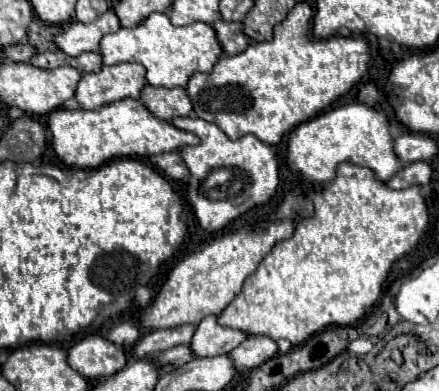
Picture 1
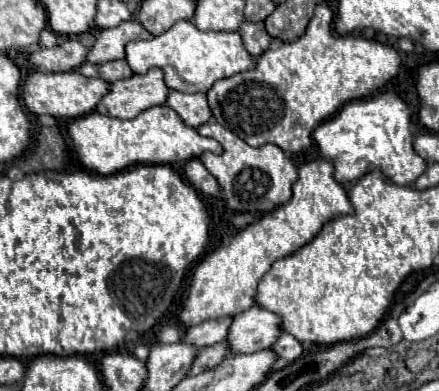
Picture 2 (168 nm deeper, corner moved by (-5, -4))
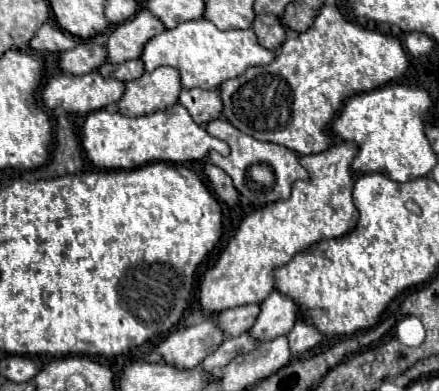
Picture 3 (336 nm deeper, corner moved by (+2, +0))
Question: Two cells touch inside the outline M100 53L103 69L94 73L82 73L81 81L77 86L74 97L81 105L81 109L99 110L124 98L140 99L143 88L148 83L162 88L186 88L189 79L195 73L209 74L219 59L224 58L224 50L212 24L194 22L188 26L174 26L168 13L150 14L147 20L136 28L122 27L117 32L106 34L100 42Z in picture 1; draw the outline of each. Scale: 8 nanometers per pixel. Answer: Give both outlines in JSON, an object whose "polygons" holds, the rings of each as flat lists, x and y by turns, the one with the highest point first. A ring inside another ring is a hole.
{"polygons":[[[153,13,150,14,147,20,141,23,136,28,122,27,117,32,106,34,100,42,100,53,104,66,113,66,122,63,139,63,143,64,146,69,146,80,151,86,162,88,186,88,189,79,195,73,212,72,213,67,220,58,224,58,224,50,217,39,217,34,212,24,204,22,194,22,188,26,174,26,169,19,168,13]],[[139,63,104,66,99,72,82,73,75,98,81,109,99,110,124,98,140,99,146,80,146,69]]]}

